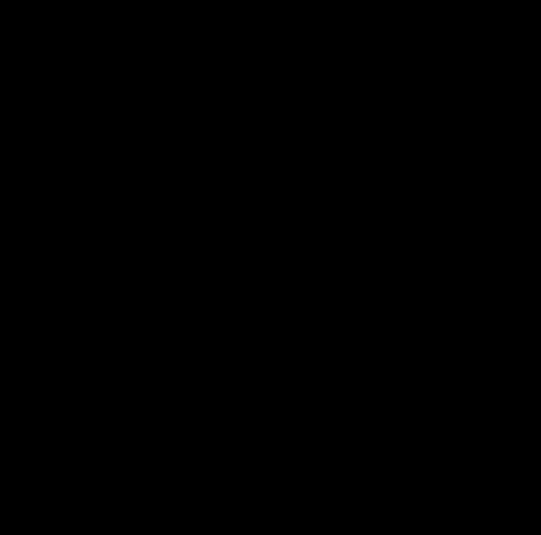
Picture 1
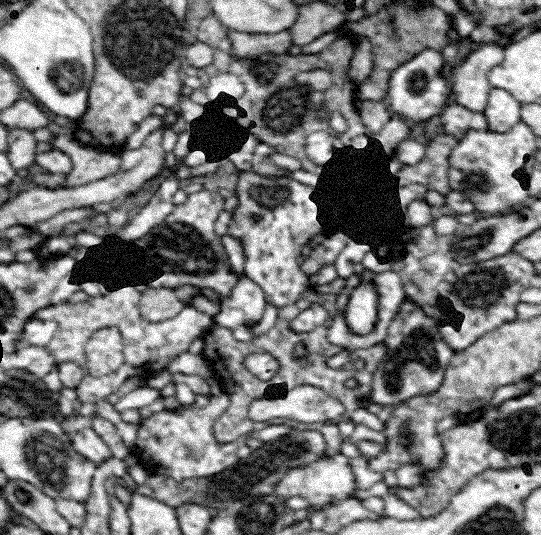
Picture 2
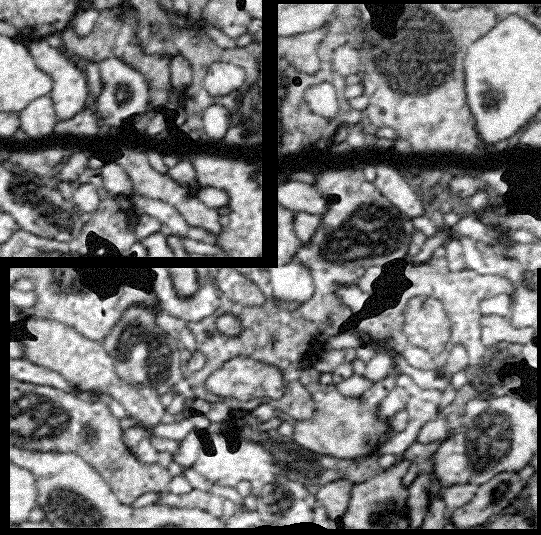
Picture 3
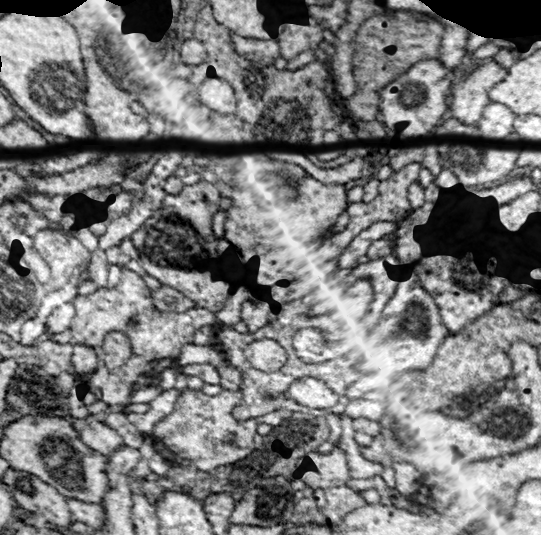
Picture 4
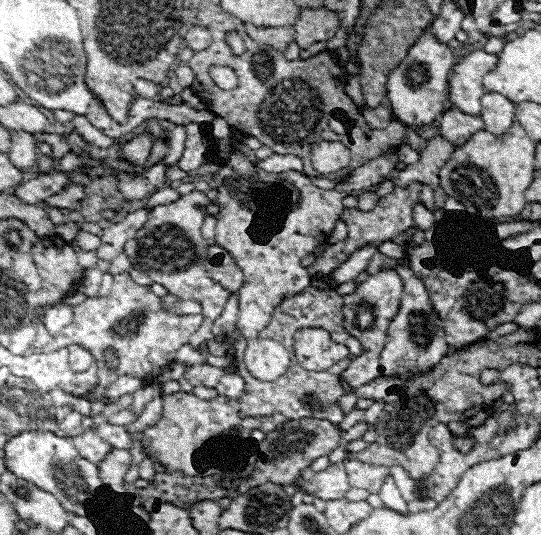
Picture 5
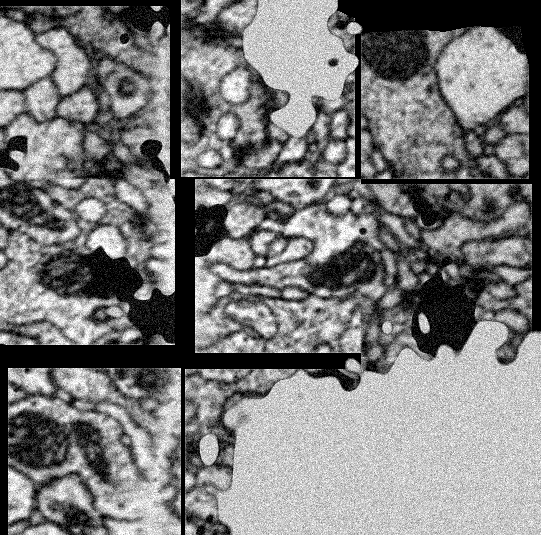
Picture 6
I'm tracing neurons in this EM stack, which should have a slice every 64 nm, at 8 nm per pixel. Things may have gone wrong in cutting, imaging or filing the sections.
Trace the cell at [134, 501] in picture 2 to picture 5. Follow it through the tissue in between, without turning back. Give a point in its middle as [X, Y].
[171, 530]

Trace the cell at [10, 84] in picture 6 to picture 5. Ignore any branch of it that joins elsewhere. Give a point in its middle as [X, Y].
[536, 68]

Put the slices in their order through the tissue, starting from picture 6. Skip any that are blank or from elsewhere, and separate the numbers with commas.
6, 3, 2, 4, 5

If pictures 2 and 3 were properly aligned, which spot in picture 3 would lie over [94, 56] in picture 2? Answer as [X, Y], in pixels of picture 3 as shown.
[464, 74]

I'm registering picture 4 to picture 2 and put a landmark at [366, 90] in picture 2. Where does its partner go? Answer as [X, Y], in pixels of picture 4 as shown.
[354, 108]

